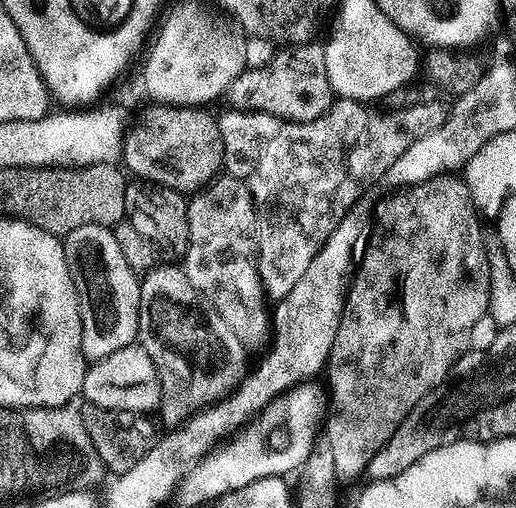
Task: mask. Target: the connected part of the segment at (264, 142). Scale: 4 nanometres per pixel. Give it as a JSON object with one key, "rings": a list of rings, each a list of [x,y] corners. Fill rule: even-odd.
{"rings":[[[339,98],[332,101],[329,109],[317,116],[317,120],[308,122],[287,122],[272,114],[230,108],[218,115],[226,173],[232,178],[241,179],[255,200],[257,256],[267,265],[262,277],[268,291],[286,291],[288,280],[298,278],[305,268],[309,268],[309,260],[317,256],[317,252],[329,240],[333,228],[341,224],[343,217],[375,181],[378,183],[383,179],[385,172],[389,172],[389,164],[393,164],[393,160],[397,160],[397,156],[401,156],[401,152],[405,152],[413,140],[421,140],[421,136],[433,132],[433,128],[443,123],[448,107],[442,106],[441,102],[436,100],[404,110],[384,112],[382,109],[371,110],[375,108],[368,108],[351,98]]]}

